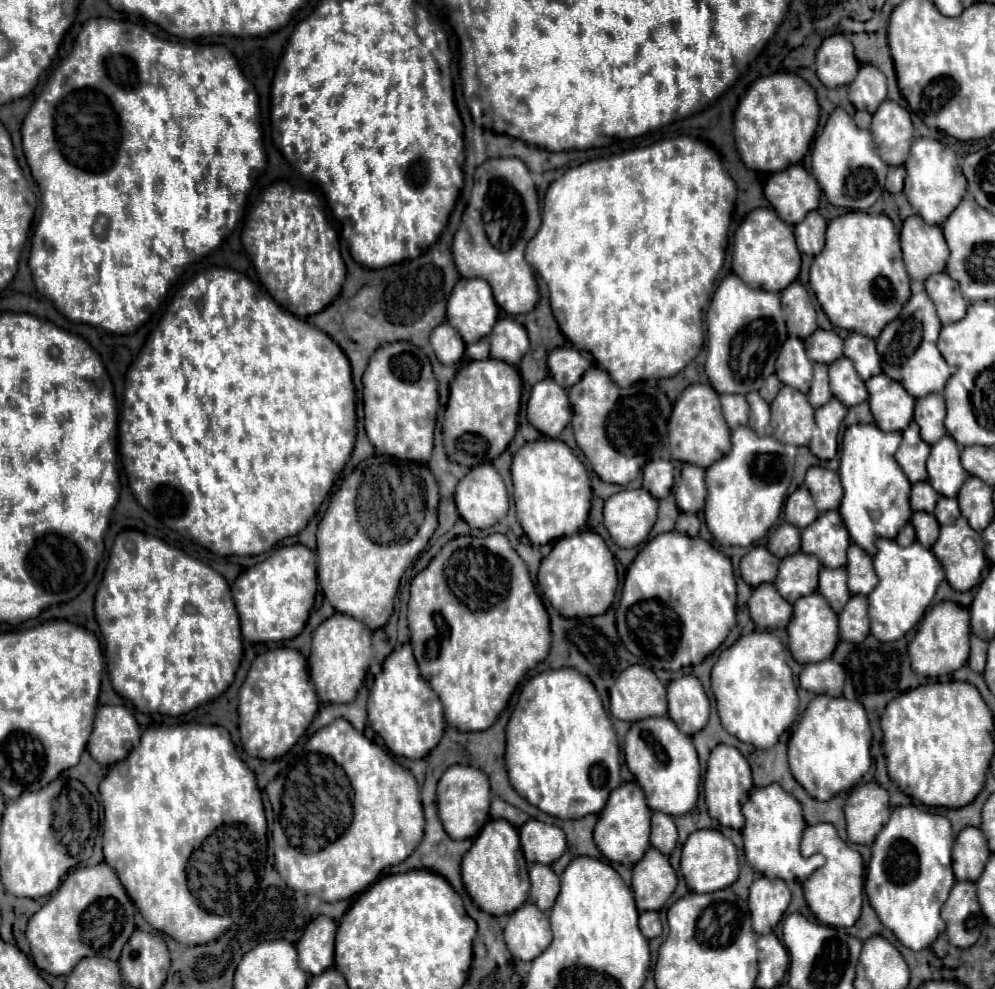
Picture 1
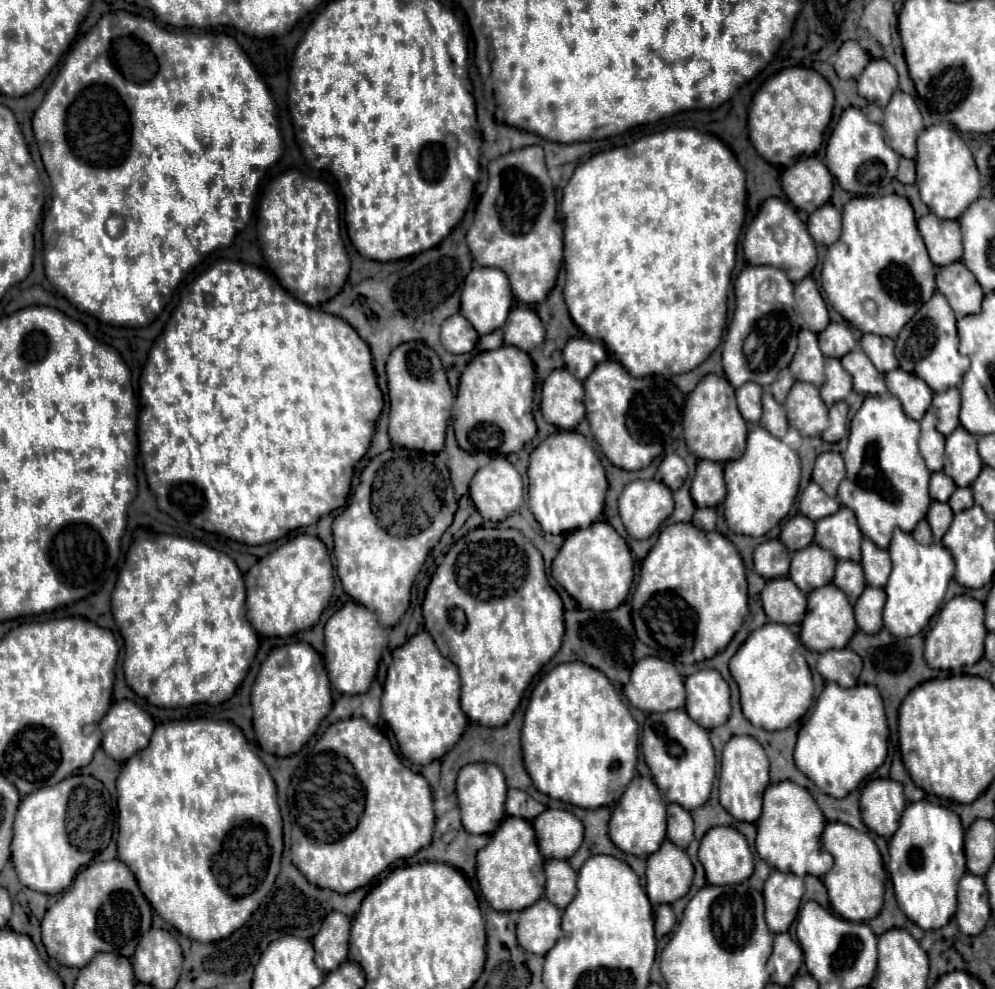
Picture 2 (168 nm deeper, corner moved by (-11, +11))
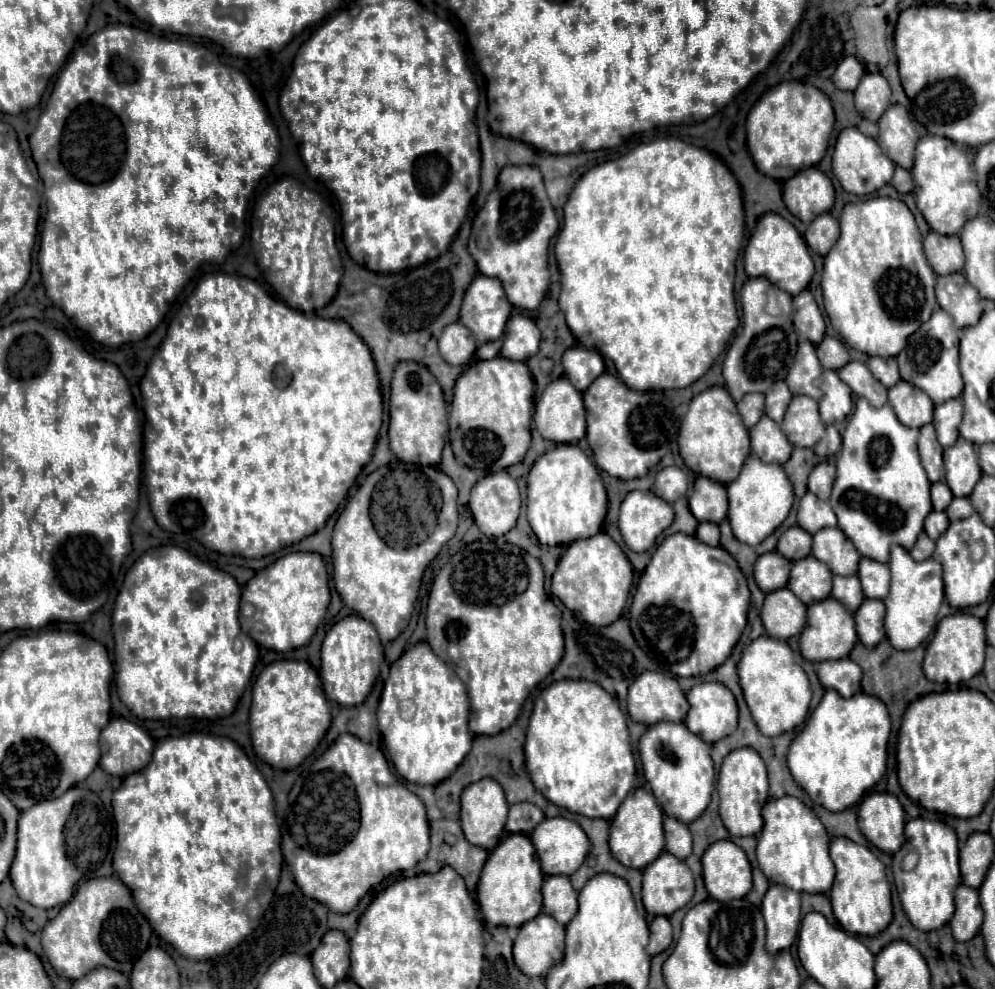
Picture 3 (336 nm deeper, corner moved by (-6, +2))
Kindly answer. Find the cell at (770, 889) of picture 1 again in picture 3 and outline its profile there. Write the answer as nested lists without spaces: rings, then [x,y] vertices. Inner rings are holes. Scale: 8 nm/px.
[[[772,885],[762,901],[762,915],[766,921],[766,951],[776,955],[788,949],[800,927],[800,893],[784,885]]]

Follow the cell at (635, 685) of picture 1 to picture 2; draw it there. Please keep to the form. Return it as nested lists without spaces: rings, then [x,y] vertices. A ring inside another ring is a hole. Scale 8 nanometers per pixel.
[[[647,656],[633,666],[625,696],[643,712],[667,712],[683,708],[685,686],[671,662]]]

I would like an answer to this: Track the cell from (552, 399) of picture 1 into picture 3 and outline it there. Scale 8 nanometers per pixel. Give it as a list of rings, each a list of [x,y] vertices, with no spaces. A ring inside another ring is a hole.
[[[566,377],[554,379],[536,405],[534,425],[544,439],[554,443],[578,443],[586,435],[586,411],[582,405],[582,393],[576,391]]]

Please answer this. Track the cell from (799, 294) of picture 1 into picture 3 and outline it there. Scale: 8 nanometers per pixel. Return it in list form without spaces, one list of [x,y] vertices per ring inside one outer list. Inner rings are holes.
[[[808,289],[794,297],[794,321],[800,323],[800,325],[794,325],[800,339],[806,339],[814,345],[818,345],[824,339],[826,323]]]

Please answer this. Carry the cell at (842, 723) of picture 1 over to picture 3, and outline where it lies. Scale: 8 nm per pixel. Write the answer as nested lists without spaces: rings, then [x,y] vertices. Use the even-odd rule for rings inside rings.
[[[828,689],[812,711],[804,729],[788,749],[788,769],[814,803],[828,811],[844,811],[856,805],[862,795],[874,787],[886,771],[886,747],[890,737],[890,715],[886,705],[866,693],[850,699]]]

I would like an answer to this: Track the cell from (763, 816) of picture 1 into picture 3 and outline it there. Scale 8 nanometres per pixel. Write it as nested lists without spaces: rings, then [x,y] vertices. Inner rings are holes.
[[[784,795],[780,799],[770,799],[762,809],[762,817],[764,827],[756,847],[756,859],[762,873],[772,883],[788,885],[798,893],[828,893],[836,871],[828,855],[830,837],[814,811],[796,797]]]

